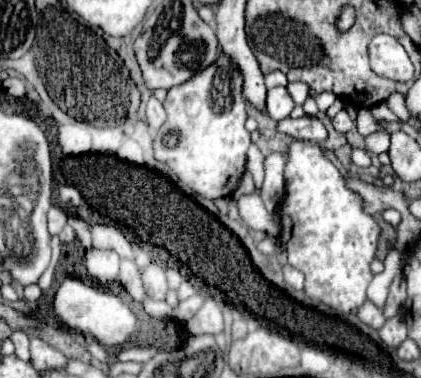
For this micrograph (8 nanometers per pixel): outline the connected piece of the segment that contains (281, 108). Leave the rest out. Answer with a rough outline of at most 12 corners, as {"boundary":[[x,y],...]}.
{"boundary":[[287,88],[267,90],[267,114],[271,120],[287,118],[295,102]]}

